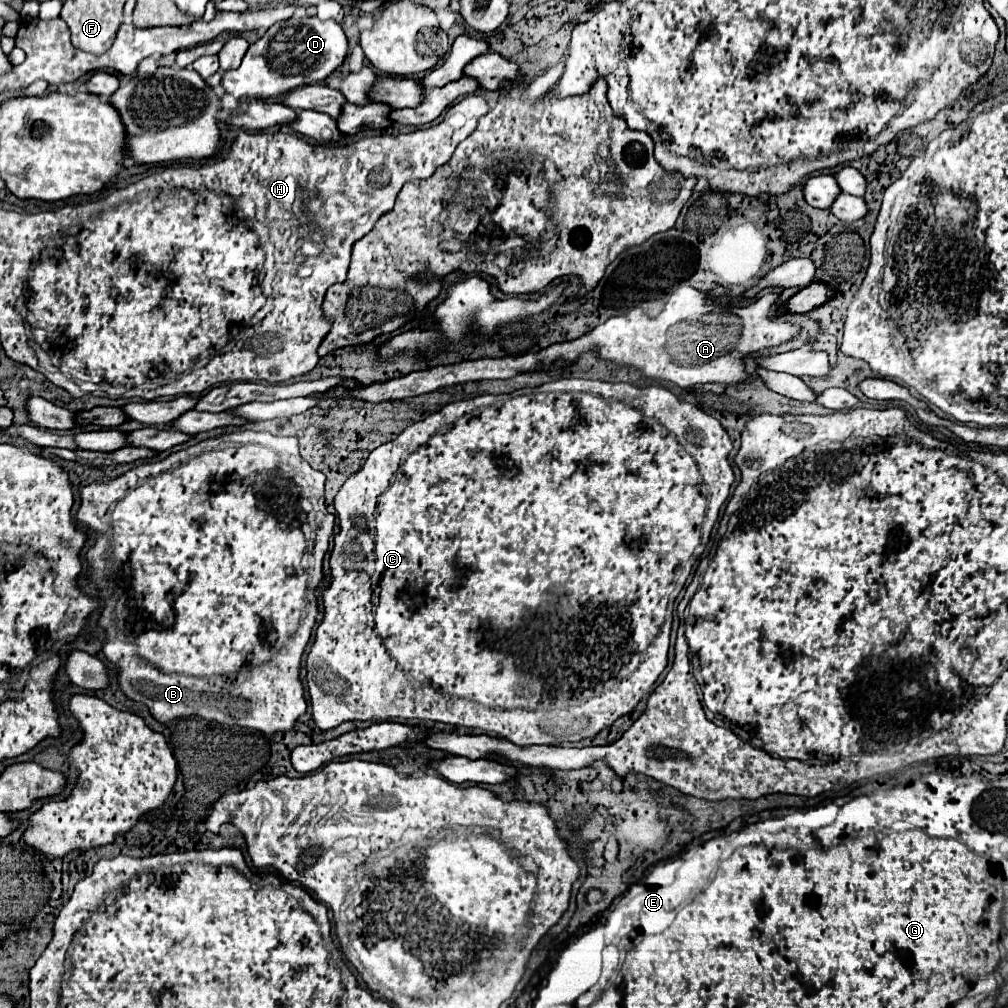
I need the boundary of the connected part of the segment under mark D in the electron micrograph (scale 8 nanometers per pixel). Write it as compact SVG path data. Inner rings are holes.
M289 18L285 22L273 24L263 38L249 46L241 66L237 70L223 72L221 86L227 94L235 98L277 98L293 88L305 84L323 82L333 70L337 70L347 54L347 38L343 28L335 20L309 18ZM277 94L277 96L271 96Z

